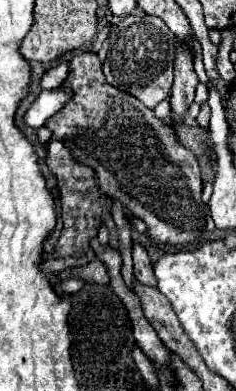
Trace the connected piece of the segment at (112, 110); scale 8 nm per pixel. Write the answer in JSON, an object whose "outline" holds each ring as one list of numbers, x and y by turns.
{"outline":[[83,52,71,58,69,74,61,88,69,88,73,92,69,104,75,104,75,110,65,106,45,124,53,132,53,138,67,140,71,156,95,170,101,192,113,200,119,200,127,212,141,218,147,224,147,234,155,244,185,246,195,242,205,230,201,202,203,182,197,158,179,142,173,126,167,124,167,120,159,120,153,110,145,108,145,104,141,104,135,96,129,96,127,92,111,86,103,76,99,56,93,52]]}

